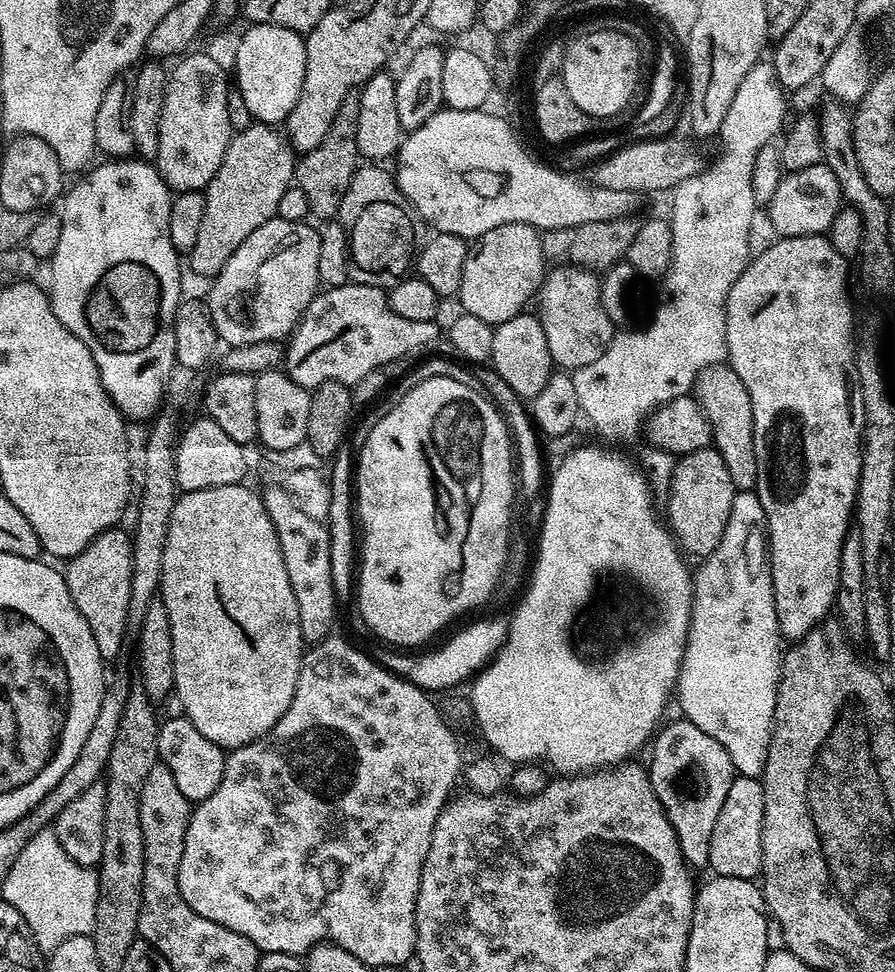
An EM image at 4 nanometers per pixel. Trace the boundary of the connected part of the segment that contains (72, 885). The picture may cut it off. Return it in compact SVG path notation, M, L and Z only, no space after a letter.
M51 827L42 829L18 854L6 882L2 886L2 898L30 926L34 942L40 951L48 954L57 948L66 938L86 936L91 933L96 921L96 903L100 882L97 873L91 868L82 866L62 850L55 831Z

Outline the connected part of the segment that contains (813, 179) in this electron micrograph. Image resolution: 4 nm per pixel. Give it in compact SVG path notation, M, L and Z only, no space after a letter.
M821 162L787 173L780 180L777 190L769 200L766 211L779 237L823 235L833 224L843 200L838 180L834 177L833 172Z

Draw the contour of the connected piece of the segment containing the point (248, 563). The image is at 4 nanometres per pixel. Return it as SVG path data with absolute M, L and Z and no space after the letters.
M241 482L177 495L168 523L166 550L162 550L162 578L158 593L158 599L166 606L166 614L170 618L170 638L174 638L175 699L180 699L180 704L184 707L181 708L183 715L194 722L194 726L198 726L198 730L202 730L202 734L206 734L210 742L225 750L241 748L260 740L278 722L278 718L282 718L282 714L290 710L290 702L298 686L300 664L304 661L306 651L302 626L298 622L298 598L294 598L290 574L286 574L286 562L282 562L282 546L278 542L276 527L274 522L270 522L270 514L266 514L261 493L251 492L246 485L247 483Z

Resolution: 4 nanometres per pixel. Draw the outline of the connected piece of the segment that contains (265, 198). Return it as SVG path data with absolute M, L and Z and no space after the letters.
M253 122L246 130L235 133L226 146L222 166L218 166L214 178L203 189L206 210L202 214L202 226L198 226L198 242L194 242L190 253L192 268L198 275L216 277L224 269L226 262L230 262L234 250L238 250L238 246L242 246L242 242L246 242L246 238L250 238L250 234L258 230L258 226L276 216L282 194L293 187L297 157L287 139L276 132L279 131L275 127Z

